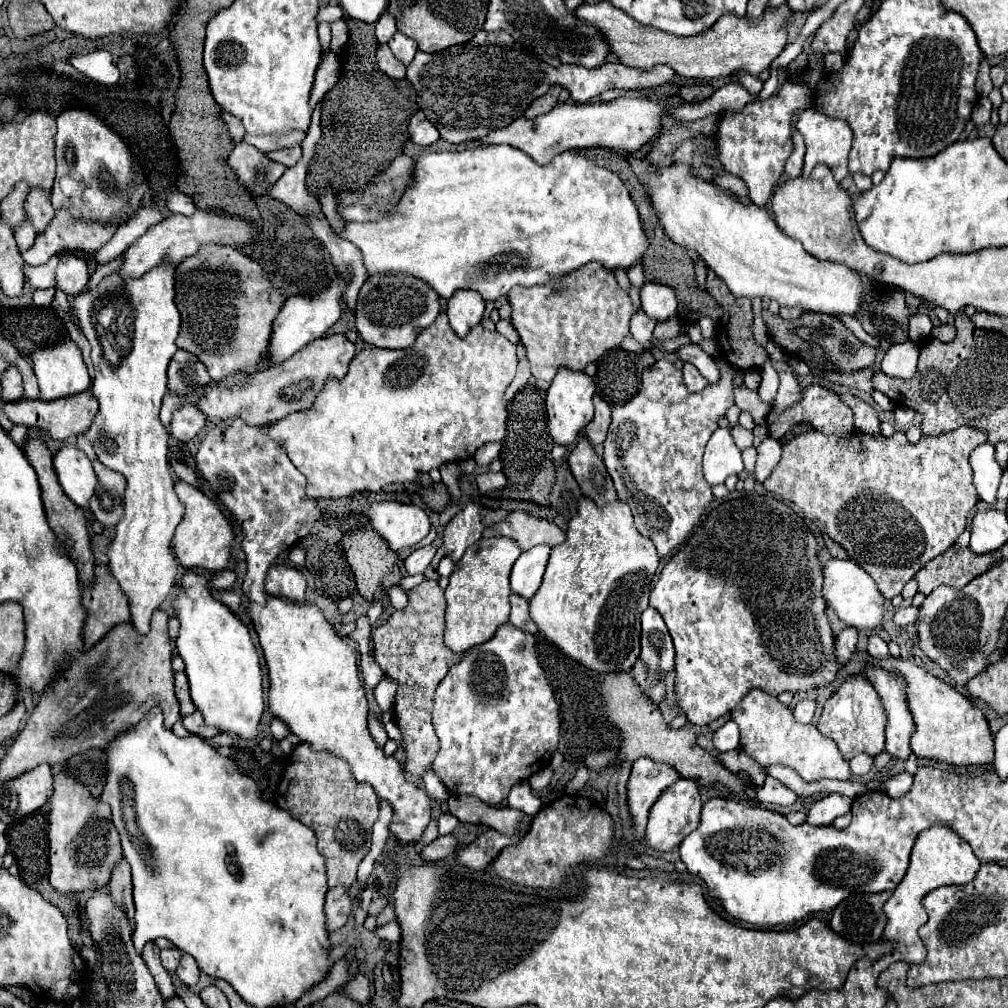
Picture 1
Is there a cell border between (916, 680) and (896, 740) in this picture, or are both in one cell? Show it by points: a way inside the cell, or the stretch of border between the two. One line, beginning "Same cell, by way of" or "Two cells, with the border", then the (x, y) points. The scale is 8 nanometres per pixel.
Two cells, with the border (869, 664), (875, 664), (877, 667), (894, 671), (906, 679), (907, 701), (911, 713), (914, 715), (916, 725), (915, 734), (911, 739), (912, 752)

